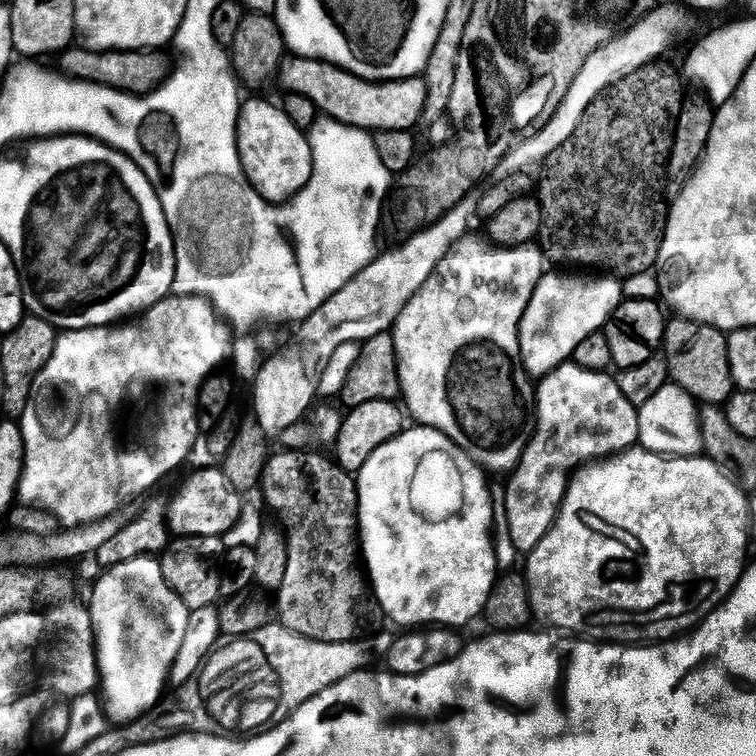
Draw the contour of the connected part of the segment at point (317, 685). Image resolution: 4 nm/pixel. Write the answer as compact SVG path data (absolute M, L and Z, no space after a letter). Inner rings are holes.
M278 622L268 623L263 630L262 637L271 665L279 669L280 676L284 679L284 684L282 685L282 700L284 701L284 705L280 708L277 721L288 719L302 705L310 702L310 698L314 698L318 694L322 694L322 690L326 690L330 686L342 682L342 678L350 678L350 674L363 672L369 667L368 652L363 648L365 645L355 640L351 640L350 642L334 642L333 644L330 642L307 640L306 638L302 638L302 634L294 634L290 630L286 630L286 626L282 626Z

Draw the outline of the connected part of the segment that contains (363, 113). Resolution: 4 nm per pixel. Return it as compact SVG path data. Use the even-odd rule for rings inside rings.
M292 54L280 63L279 76L280 84L286 91L309 100L327 119L349 124L351 128L363 128L373 134L382 131L409 131L415 129L419 120L425 119L428 84L423 75L387 82L364 80L336 64Z

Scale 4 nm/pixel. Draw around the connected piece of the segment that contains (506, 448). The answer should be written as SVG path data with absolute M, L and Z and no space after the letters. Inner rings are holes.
M475 234L469 235L463 240L459 240L450 249L444 261L436 268L436 274L424 281L422 290L418 294L408 296L408 305L404 307L394 327L391 329L396 347L396 360L400 363L400 390L402 400L408 403L406 412L412 416L417 425L433 428L446 438L453 440L459 448L463 448L471 460L483 466L489 473L505 472L511 474L519 466L524 450L529 444L529 439L534 432L534 384L527 372L524 364L520 361L520 323L526 314L526 306L538 286L538 282L546 274L546 256L539 247L535 246L497 246L487 239L479 240ZM468 348L468 360L456 360Z

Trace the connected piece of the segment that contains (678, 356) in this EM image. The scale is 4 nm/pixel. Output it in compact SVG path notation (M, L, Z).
M672 318L667 321L662 345L664 361L668 363L671 383L692 395L704 406L724 406L734 393L728 337L719 328L697 320Z

